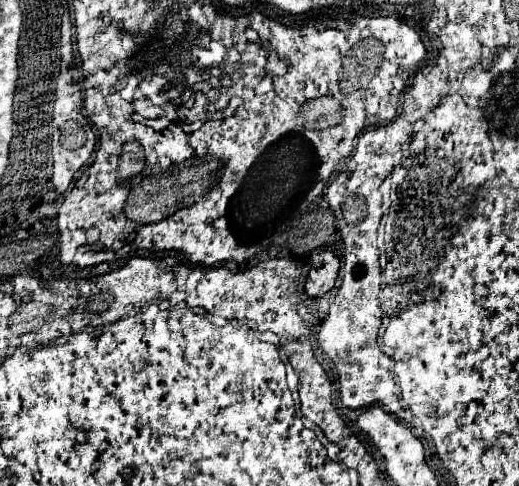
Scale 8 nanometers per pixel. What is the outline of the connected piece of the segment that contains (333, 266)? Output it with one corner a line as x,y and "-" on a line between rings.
325,252
325,264
321,268
311,268
305,282
305,292
313,298
323,296
333,288
337,272
339,272
339,258
333,252

